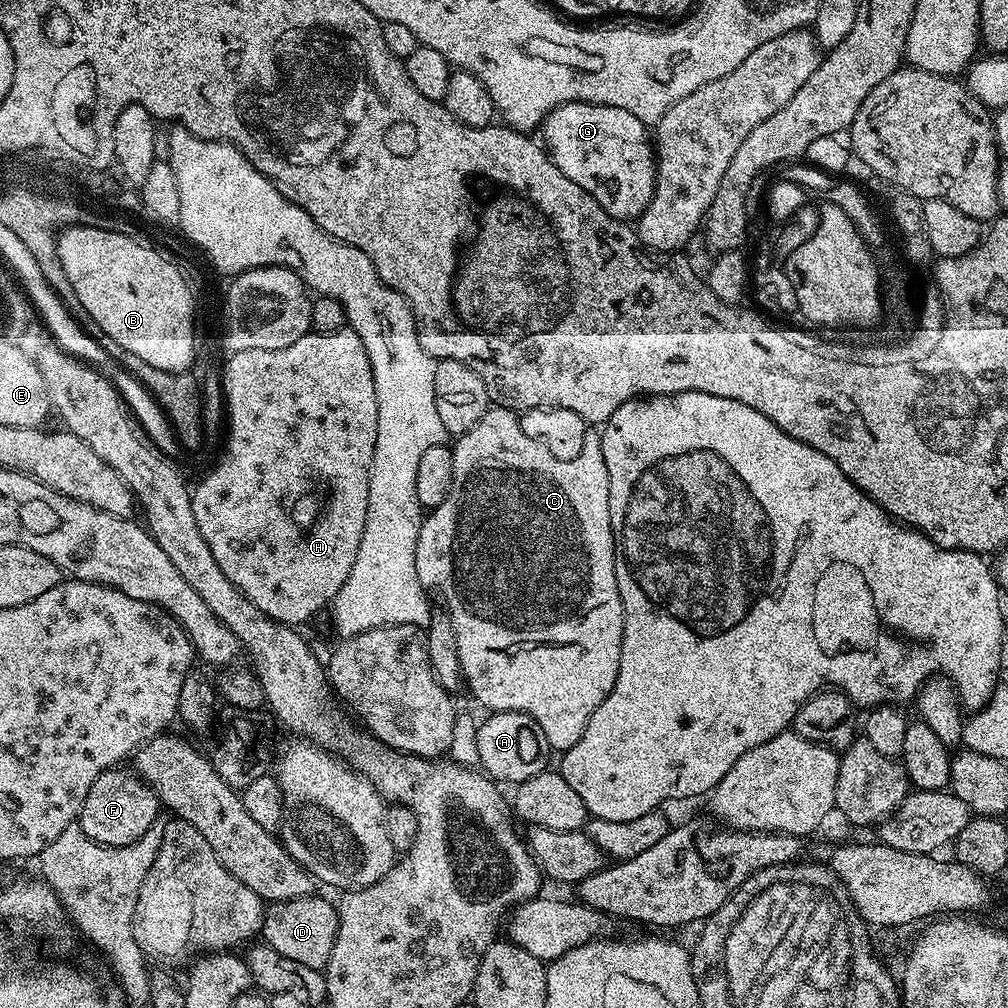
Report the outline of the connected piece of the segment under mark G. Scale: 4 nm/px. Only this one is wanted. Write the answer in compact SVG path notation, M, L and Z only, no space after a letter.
M570 102L558 106L545 118L543 132L543 147L558 170L562 170L562 174L566 174L570 182L578 182L578 186L582 186L586 194L594 197L598 206L606 210L606 214L610 214L615 220L632 222L644 213L656 185L656 154L649 129L638 118L634 118L634 114L618 110L618 106Z

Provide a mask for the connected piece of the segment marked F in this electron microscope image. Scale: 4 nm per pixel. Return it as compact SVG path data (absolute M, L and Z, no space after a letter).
M127 767L108 768L90 786L90 794L86 794L86 802L82 802L80 829L94 842L102 846L130 846L130 842L138 842L146 830L161 815L162 805L154 790L145 784L135 771Z

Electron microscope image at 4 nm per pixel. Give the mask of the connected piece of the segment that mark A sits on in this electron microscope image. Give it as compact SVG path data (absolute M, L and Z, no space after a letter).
M494 712L485 717L484 721L476 724L478 758L479 767L491 779L501 785L515 786L526 782L526 778L534 778L534 774L543 772L549 767L550 749L546 742L546 734L542 734L538 722L534 722L530 714Z

